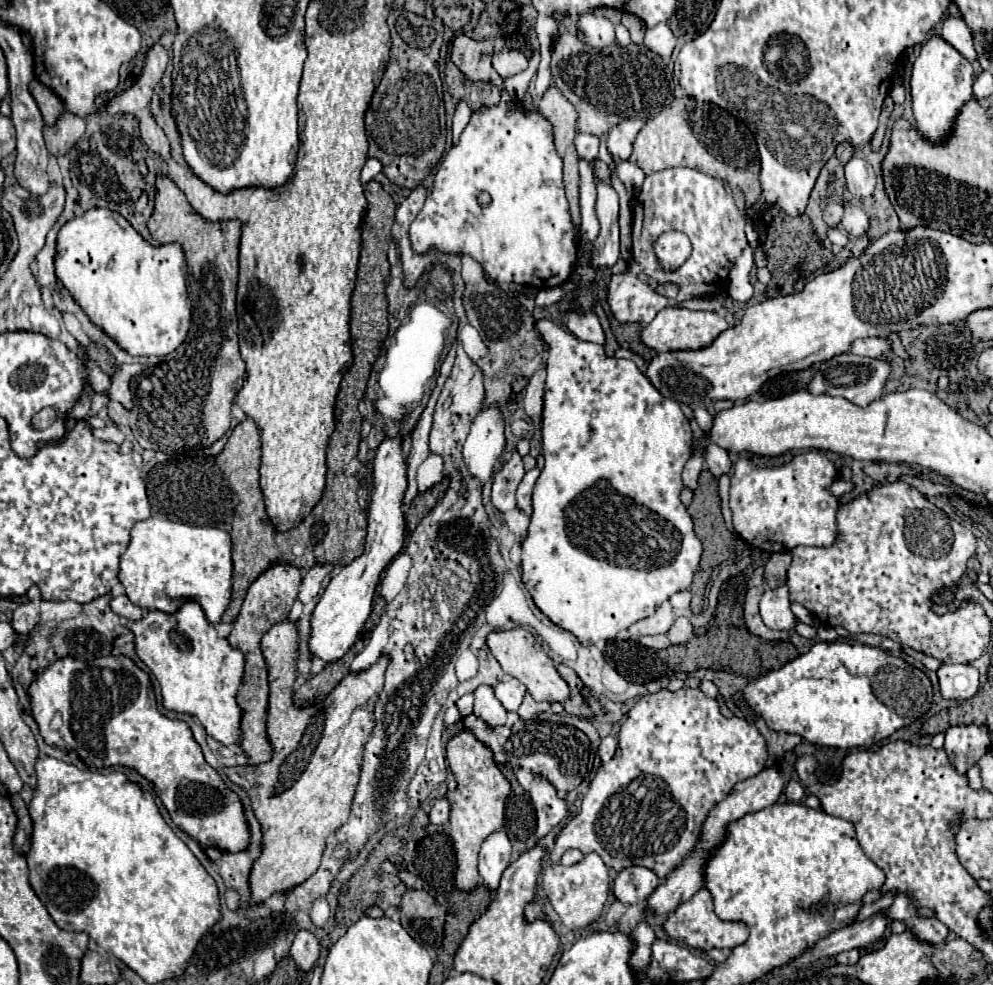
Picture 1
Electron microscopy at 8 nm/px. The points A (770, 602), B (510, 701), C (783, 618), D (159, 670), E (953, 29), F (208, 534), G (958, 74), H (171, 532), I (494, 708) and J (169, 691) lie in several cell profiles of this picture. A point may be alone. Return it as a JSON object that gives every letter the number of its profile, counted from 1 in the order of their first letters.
{"A":1,"B":2,"C":1,"D":3,"E":4,"F":5,"G":6,"H":5,"I":7,"J":3}

